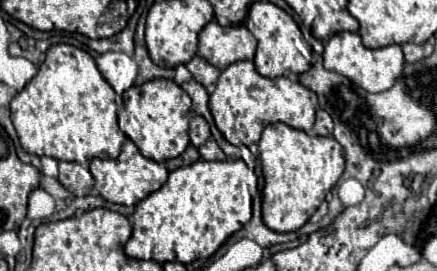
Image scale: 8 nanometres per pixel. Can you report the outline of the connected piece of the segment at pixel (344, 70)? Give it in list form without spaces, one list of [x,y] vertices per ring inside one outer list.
[[[338,33],[334,35],[328,45],[324,47],[324,67],[328,71],[336,71],[348,79],[352,79],[352,83],[356,83],[358,87],[370,91],[370,93],[380,93],[380,91],[388,91],[396,79],[402,75],[404,69],[404,53],[400,45],[388,45],[388,47],[380,47],[380,49],[366,49],[362,45],[362,39],[358,33]]]

